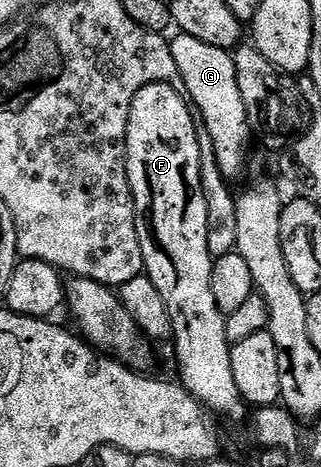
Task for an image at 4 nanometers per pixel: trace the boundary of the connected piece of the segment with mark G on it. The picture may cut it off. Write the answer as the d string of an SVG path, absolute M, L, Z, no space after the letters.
M183 34L171 37L174 62L178 62L178 74L186 82L186 96L192 108L202 110L206 118L206 130L210 130L210 142L214 142L214 154L218 158L218 170L226 178L233 178L240 172L240 163L244 160L244 147L250 141L248 115L238 90L238 78L232 61L233 53L218 50L218 46L206 46L198 38Z

